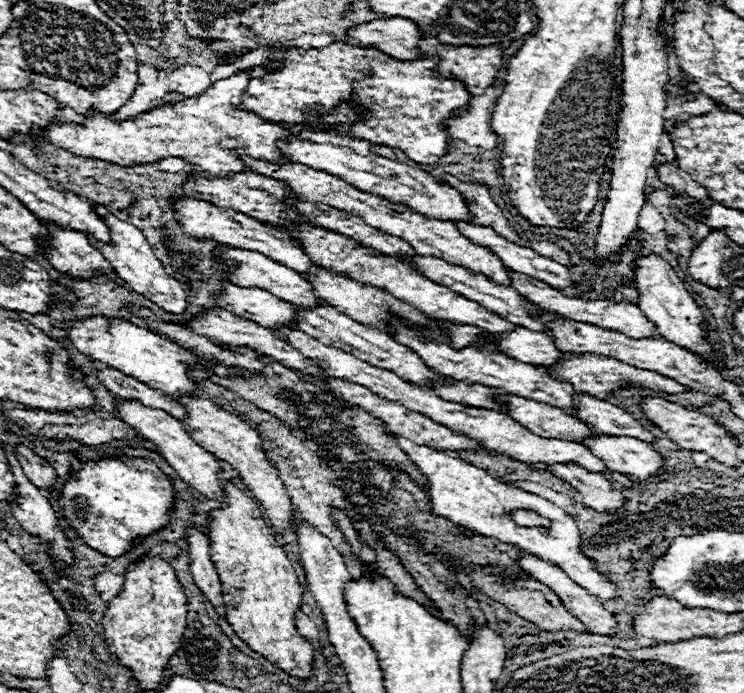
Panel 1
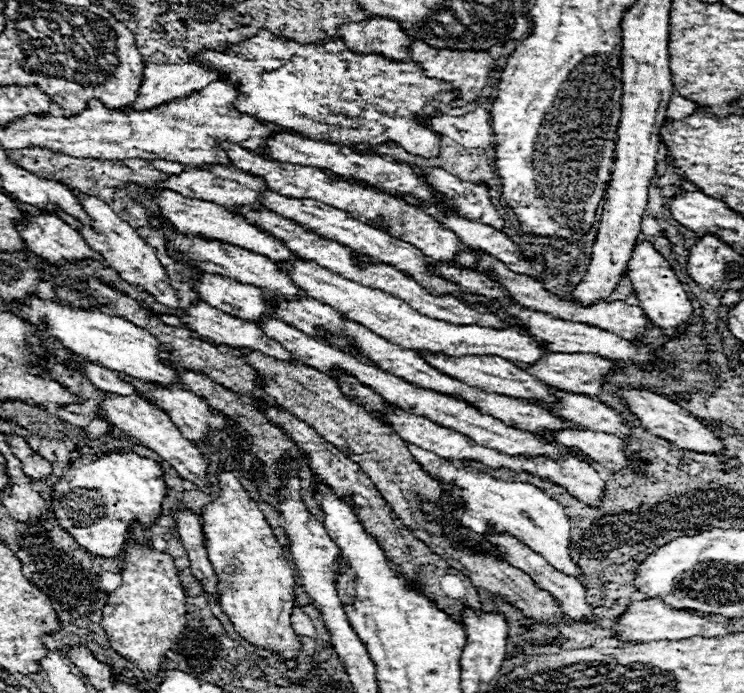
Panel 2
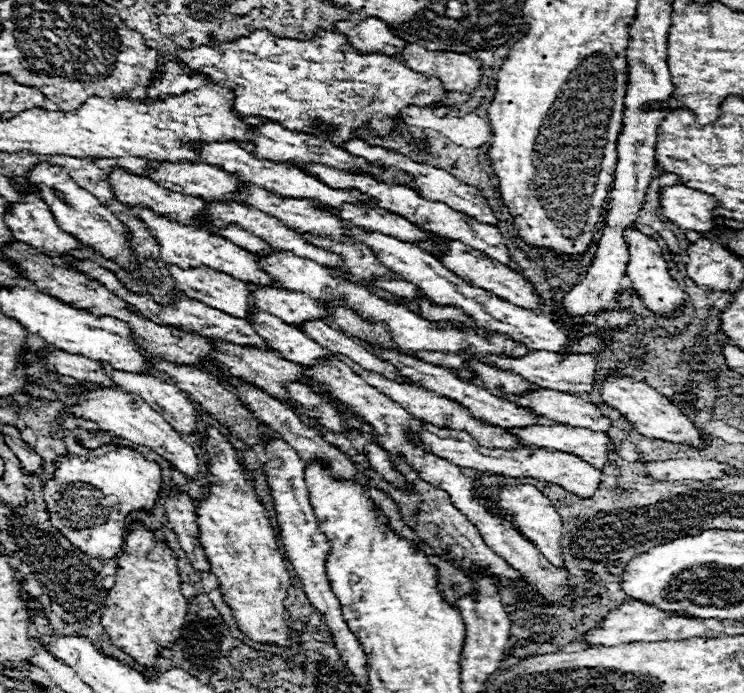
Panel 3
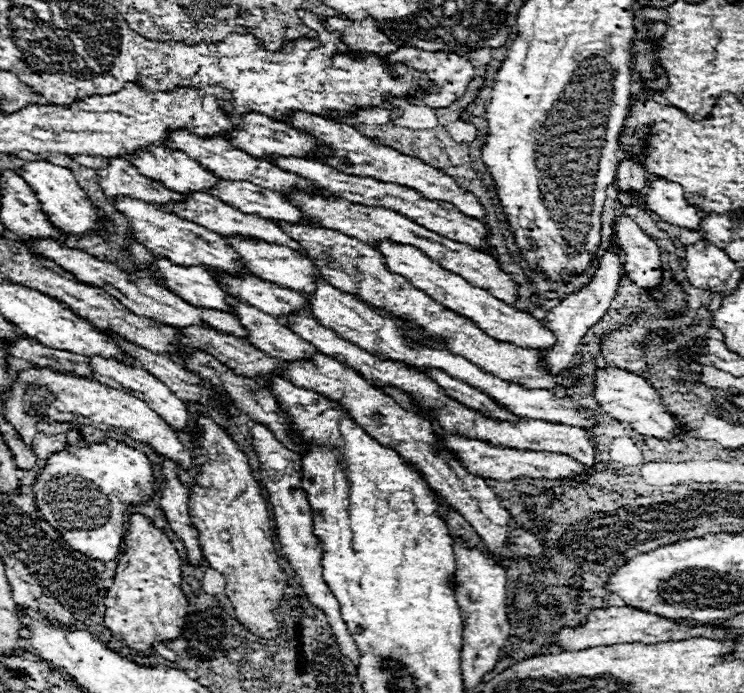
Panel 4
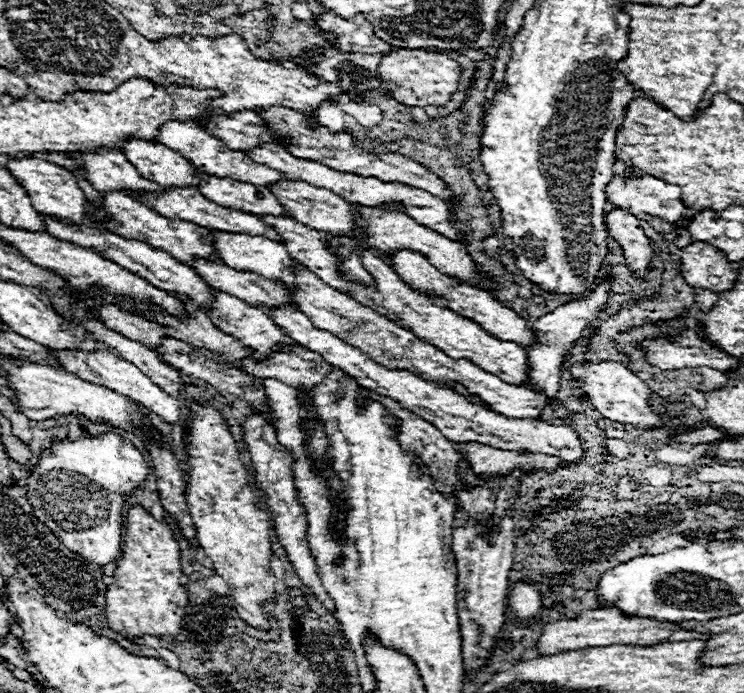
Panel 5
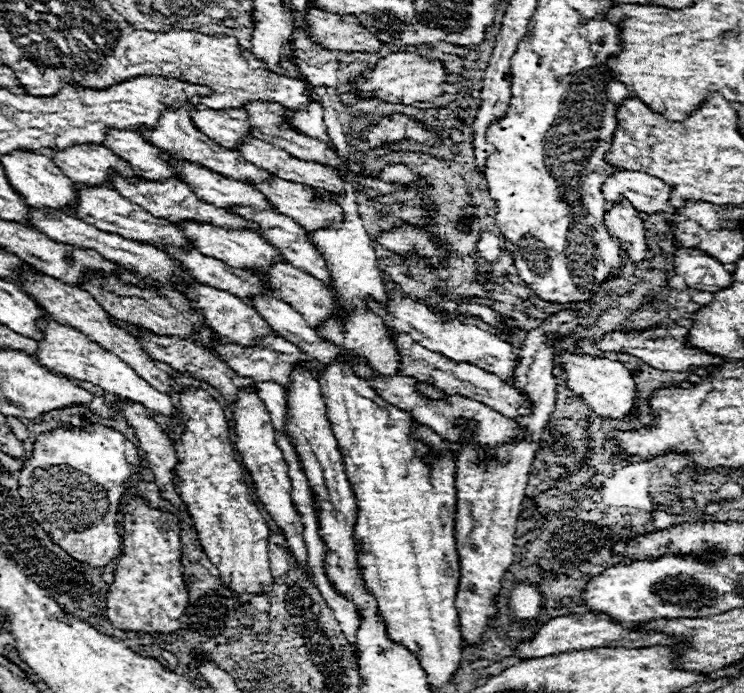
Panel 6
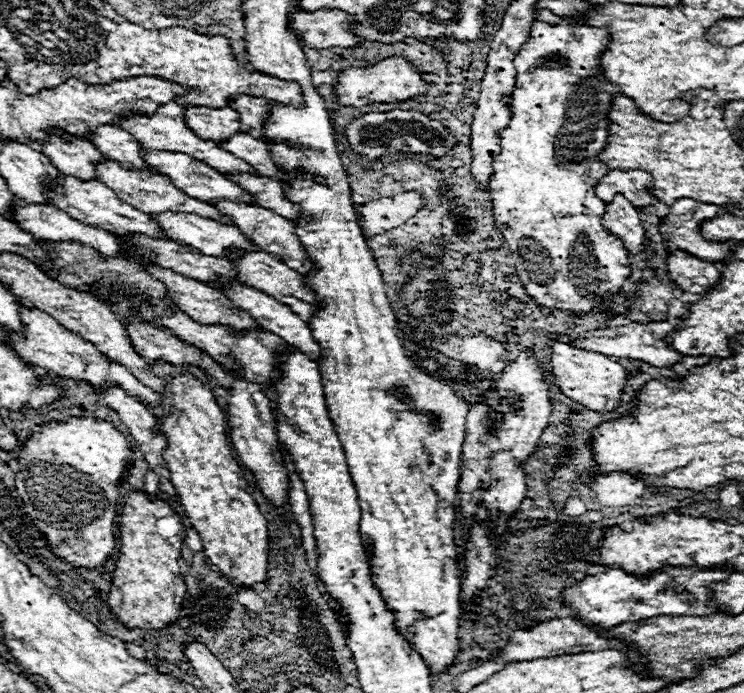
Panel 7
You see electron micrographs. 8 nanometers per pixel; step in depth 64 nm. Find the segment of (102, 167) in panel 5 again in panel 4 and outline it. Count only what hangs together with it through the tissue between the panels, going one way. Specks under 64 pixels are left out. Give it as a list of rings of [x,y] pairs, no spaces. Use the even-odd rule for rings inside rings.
[[[124,156],[112,158],[106,170],[98,170],[98,176],[100,186],[110,200],[116,200],[116,196],[132,196],[158,208],[164,208],[164,204],[170,202],[180,204],[180,200],[186,200],[184,194],[172,192],[162,184],[138,174],[138,170],[132,168]]]

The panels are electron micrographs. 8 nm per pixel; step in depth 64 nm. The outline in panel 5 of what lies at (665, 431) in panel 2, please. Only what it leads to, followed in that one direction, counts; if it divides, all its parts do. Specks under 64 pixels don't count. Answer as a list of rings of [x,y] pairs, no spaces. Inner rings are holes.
[[[600,362],[600,364],[578,364],[570,368],[572,376],[578,380],[578,386],[588,394],[592,406],[608,420],[622,422],[622,424],[632,424],[638,430],[652,430],[658,426],[664,426],[666,420],[662,414],[658,414],[650,406],[650,388],[646,382],[642,382],[634,372],[624,368],[618,362]]]

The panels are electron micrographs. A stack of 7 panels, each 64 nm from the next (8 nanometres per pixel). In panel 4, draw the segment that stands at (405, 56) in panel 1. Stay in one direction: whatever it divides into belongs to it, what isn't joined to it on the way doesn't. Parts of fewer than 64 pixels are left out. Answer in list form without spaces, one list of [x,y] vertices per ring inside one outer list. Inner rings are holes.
[[[332,16],[332,18],[328,18],[328,22],[324,26],[330,32],[340,32],[344,44],[348,44],[354,52],[388,56],[400,48],[396,42],[392,42],[392,40],[388,40],[388,36],[384,36],[384,32],[378,28],[378,24],[372,18],[354,22],[354,20]]]

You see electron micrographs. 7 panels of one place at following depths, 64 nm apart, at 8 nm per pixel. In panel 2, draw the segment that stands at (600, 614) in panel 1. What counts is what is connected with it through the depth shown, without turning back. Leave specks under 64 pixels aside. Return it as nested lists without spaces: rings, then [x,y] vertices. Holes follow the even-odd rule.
[[[504,534],[504,536],[486,536],[492,544],[496,544],[502,552],[506,552],[506,560],[508,560],[508,564],[512,564],[514,568],[520,568],[522,572],[526,572],[528,576],[532,576],[532,580],[540,586],[540,588],[544,588],[544,590],[548,590],[552,596],[554,596],[554,600],[558,602],[558,606],[564,610],[564,614],[568,614],[570,618],[574,618],[574,620],[578,620],[578,622],[592,622],[592,620],[596,620],[594,618],[594,614],[592,614],[592,606],[586,602],[586,588],[576,580],[576,578],[572,578],[572,576],[566,576],[564,572],[560,572],[560,570],[556,570],[554,566],[550,566],[542,556],[538,556],[536,552],[532,552],[528,546],[524,546],[524,544],[520,544],[516,538],[512,538],[512,536],[508,536],[508,534]]]

